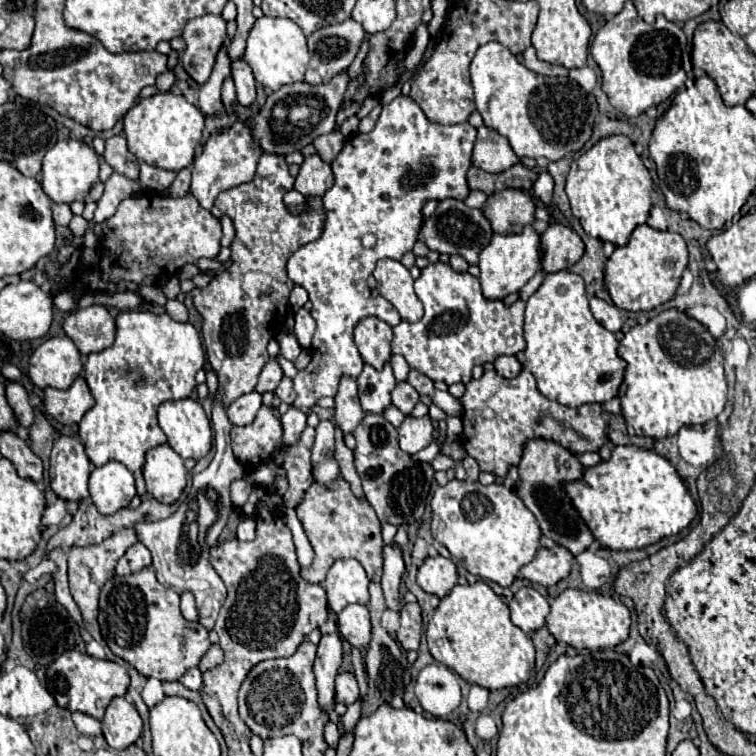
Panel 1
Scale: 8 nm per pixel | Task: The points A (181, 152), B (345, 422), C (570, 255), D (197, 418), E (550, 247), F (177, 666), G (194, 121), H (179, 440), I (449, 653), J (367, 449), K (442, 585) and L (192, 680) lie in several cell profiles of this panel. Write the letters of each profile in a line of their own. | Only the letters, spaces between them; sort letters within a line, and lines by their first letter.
A G
B
C E
D H
F
I
J
K
L

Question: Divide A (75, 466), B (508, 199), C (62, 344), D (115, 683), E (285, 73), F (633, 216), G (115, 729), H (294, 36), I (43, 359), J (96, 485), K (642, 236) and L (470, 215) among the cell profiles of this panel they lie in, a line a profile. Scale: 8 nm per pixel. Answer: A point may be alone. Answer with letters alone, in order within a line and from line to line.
A
B
C I
D
E H
F
G
J
K
L

